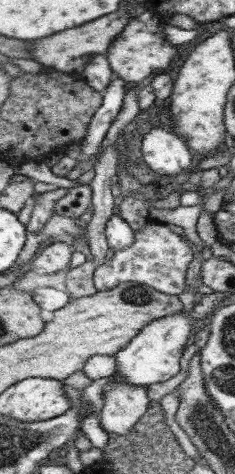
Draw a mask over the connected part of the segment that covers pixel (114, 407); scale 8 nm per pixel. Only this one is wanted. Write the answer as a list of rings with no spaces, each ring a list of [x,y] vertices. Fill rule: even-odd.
[[[111,377],[113,380],[105,384],[105,408],[100,420],[107,432],[127,437],[148,412],[152,400],[145,386],[131,386]]]

